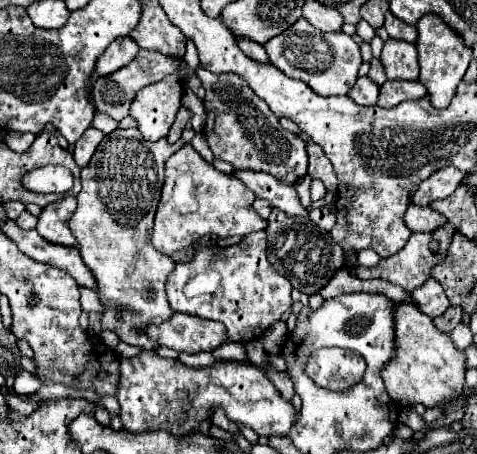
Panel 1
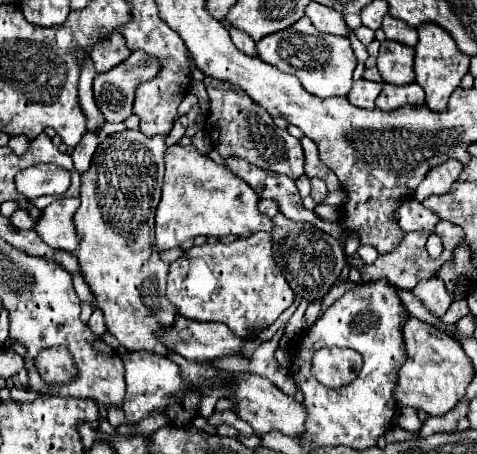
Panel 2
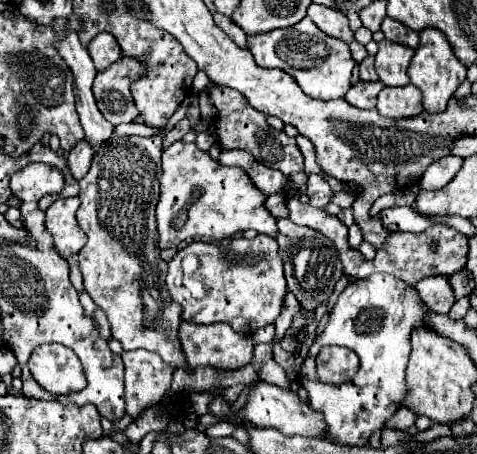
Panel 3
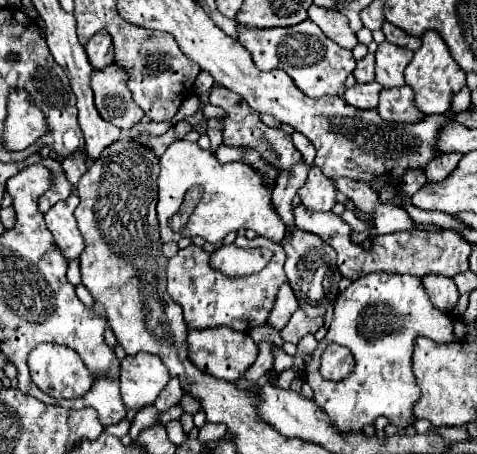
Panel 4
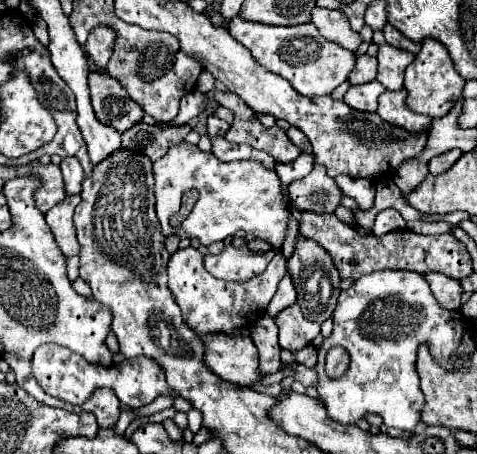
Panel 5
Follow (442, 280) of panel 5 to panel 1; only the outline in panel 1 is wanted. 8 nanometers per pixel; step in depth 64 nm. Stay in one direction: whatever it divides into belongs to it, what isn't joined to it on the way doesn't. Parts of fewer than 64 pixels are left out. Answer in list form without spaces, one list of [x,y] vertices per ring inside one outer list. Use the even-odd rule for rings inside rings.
[[[430,278],[420,288],[416,288],[412,292],[412,298],[414,298],[416,306],[420,308],[420,312],[424,312],[430,318],[436,318],[436,316],[444,314],[444,310],[450,306],[448,298],[444,296],[444,290],[442,290],[440,282],[434,280],[434,278]]]

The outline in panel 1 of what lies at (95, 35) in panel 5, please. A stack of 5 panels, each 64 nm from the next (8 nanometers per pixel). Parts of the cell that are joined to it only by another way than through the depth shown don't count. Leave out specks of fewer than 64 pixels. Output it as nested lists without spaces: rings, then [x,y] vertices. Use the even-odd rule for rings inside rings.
[[[130,36],[112,42],[104,50],[104,54],[100,56],[100,60],[96,62],[96,66],[98,66],[96,74],[98,76],[108,76],[108,74],[124,68],[126,64],[130,64],[138,56],[138,52],[140,52],[140,46]]]

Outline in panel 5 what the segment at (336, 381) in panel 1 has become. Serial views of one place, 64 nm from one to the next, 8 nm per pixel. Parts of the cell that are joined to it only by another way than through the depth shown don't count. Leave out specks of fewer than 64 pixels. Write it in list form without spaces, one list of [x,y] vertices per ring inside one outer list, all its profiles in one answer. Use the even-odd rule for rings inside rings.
[[[334,346],[332,350],[328,350],[326,354],[326,374],[330,378],[340,378],[348,372],[348,364],[350,364],[350,356],[344,348],[340,346]]]

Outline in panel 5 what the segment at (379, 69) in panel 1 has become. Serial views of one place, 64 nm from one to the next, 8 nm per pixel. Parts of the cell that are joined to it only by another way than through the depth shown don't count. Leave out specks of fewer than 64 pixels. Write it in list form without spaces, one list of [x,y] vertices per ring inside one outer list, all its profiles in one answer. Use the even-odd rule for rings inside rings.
[[[368,54],[358,56],[356,66],[348,76],[350,84],[366,84],[366,82],[372,82],[374,78],[376,78],[376,58]]]

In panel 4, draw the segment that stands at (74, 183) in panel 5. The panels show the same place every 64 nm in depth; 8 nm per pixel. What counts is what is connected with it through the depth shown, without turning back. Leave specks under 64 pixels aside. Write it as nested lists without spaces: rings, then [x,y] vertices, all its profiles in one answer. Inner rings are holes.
[[[76,150],[76,152],[72,152],[70,156],[66,156],[64,160],[62,160],[62,166],[64,166],[64,170],[66,170],[66,176],[68,176],[68,180],[76,186],[78,184],[78,180],[82,178],[82,174],[88,170],[88,152],[86,150]]]

